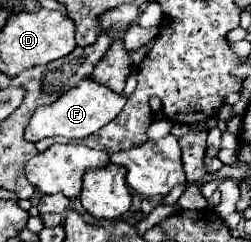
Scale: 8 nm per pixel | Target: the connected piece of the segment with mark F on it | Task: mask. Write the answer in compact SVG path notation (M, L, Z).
M86 77L86 79L78 81L76 87L66 91L54 105L34 111L34 115L26 127L26 139L34 141L34 143L44 137L56 137L56 135L68 137L68 139L84 139L88 135L96 133L98 129L102 129L104 125L108 125L112 119L116 119L118 113L122 111L124 103L126 103L124 93L114 93L106 85L94 81L92 77Z

